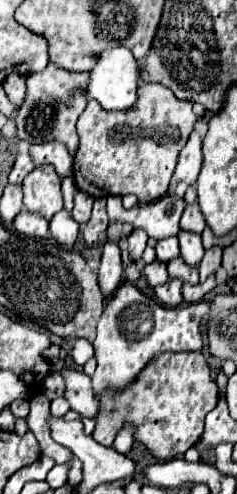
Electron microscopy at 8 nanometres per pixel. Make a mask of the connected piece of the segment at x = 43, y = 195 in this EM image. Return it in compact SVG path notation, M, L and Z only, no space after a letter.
M36 166L22 182L24 188L24 206L28 210L40 212L50 220L56 212L62 210L62 178L52 166Z

